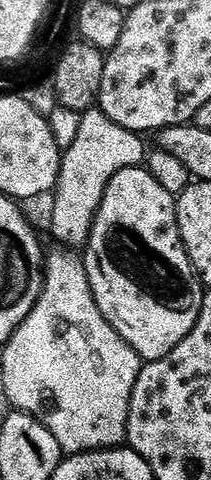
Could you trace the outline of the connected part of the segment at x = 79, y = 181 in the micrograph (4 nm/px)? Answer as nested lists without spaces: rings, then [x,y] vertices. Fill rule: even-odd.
[[[90,108],[78,121],[79,130],[61,157],[59,183],[53,190],[55,202],[51,205],[51,233],[59,240],[56,242],[67,247],[86,246],[111,180],[121,171],[142,166],[145,161],[144,138],[113,123],[102,109]]]

